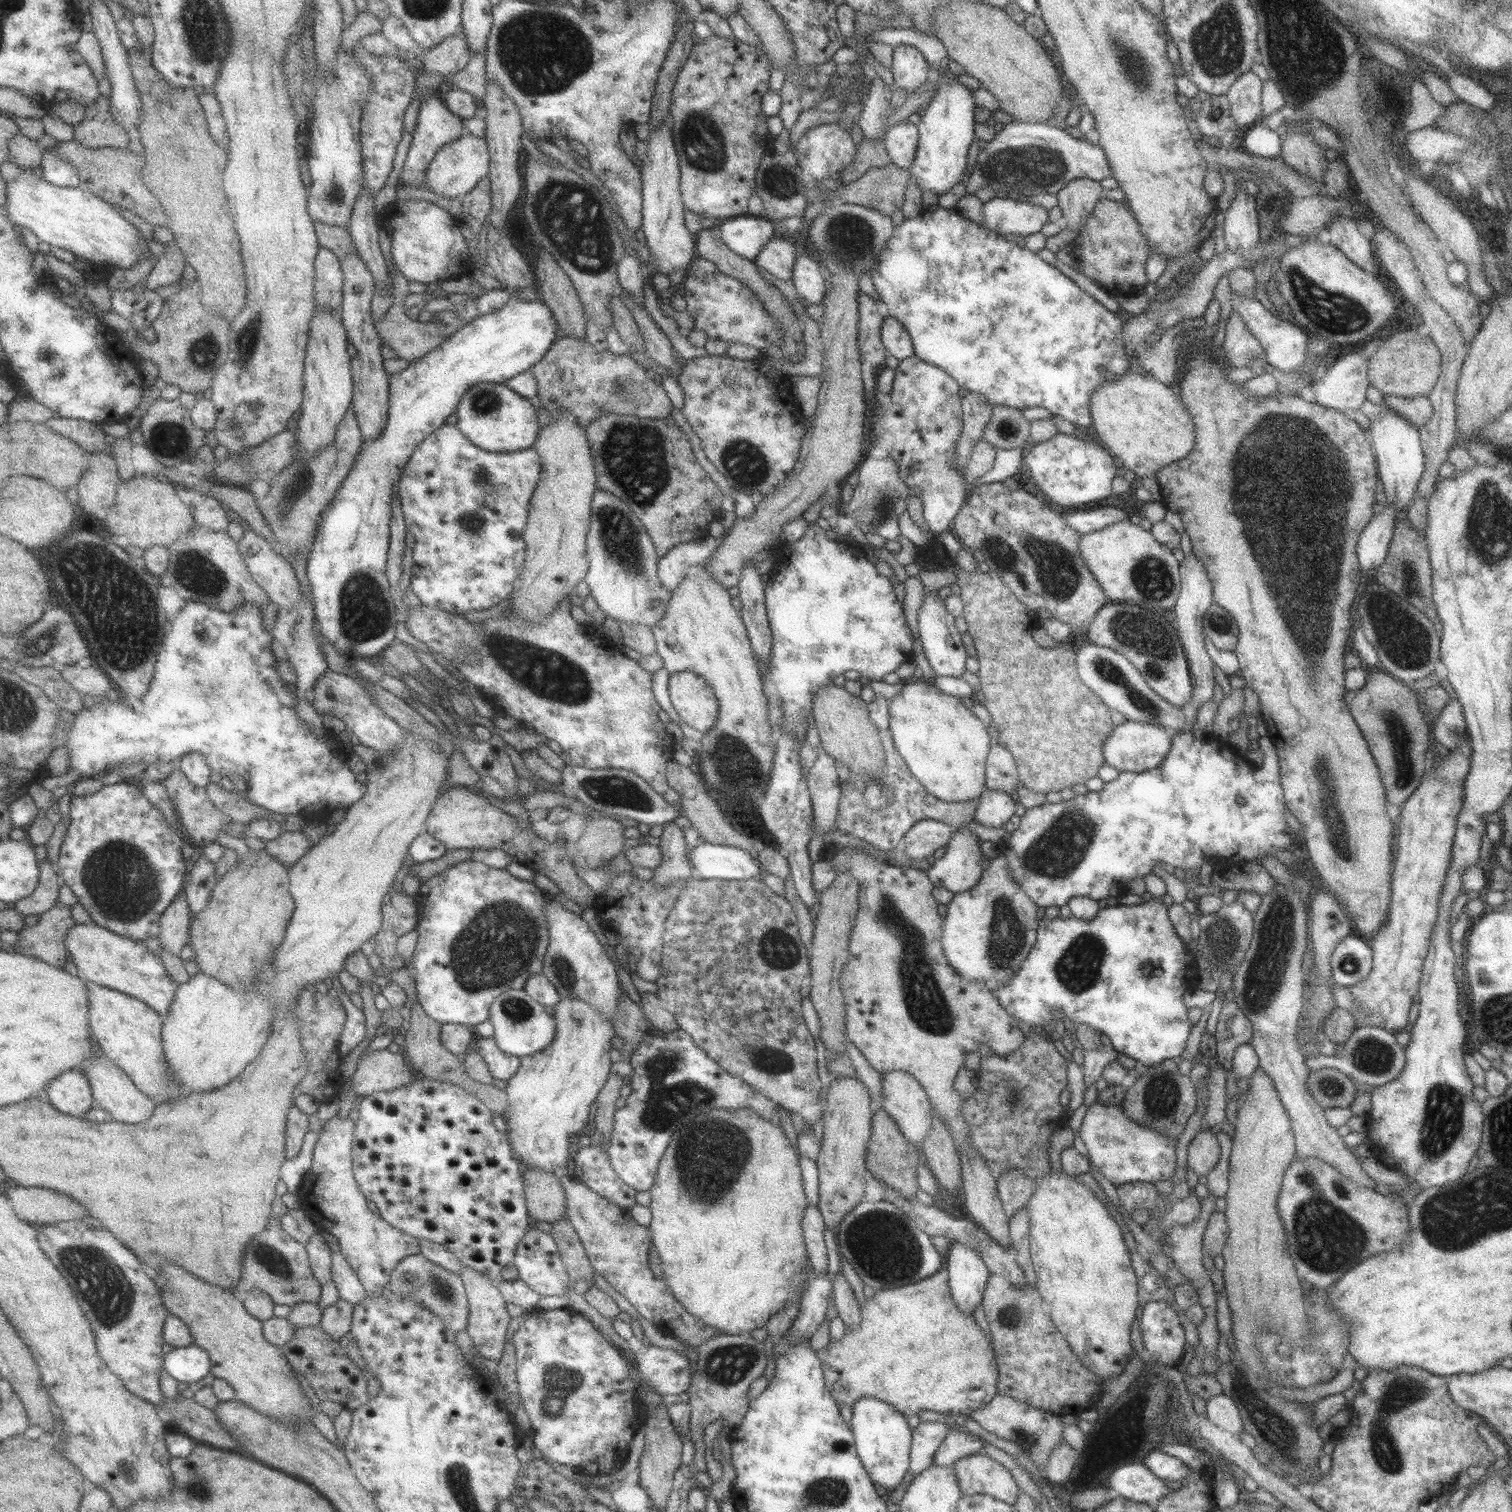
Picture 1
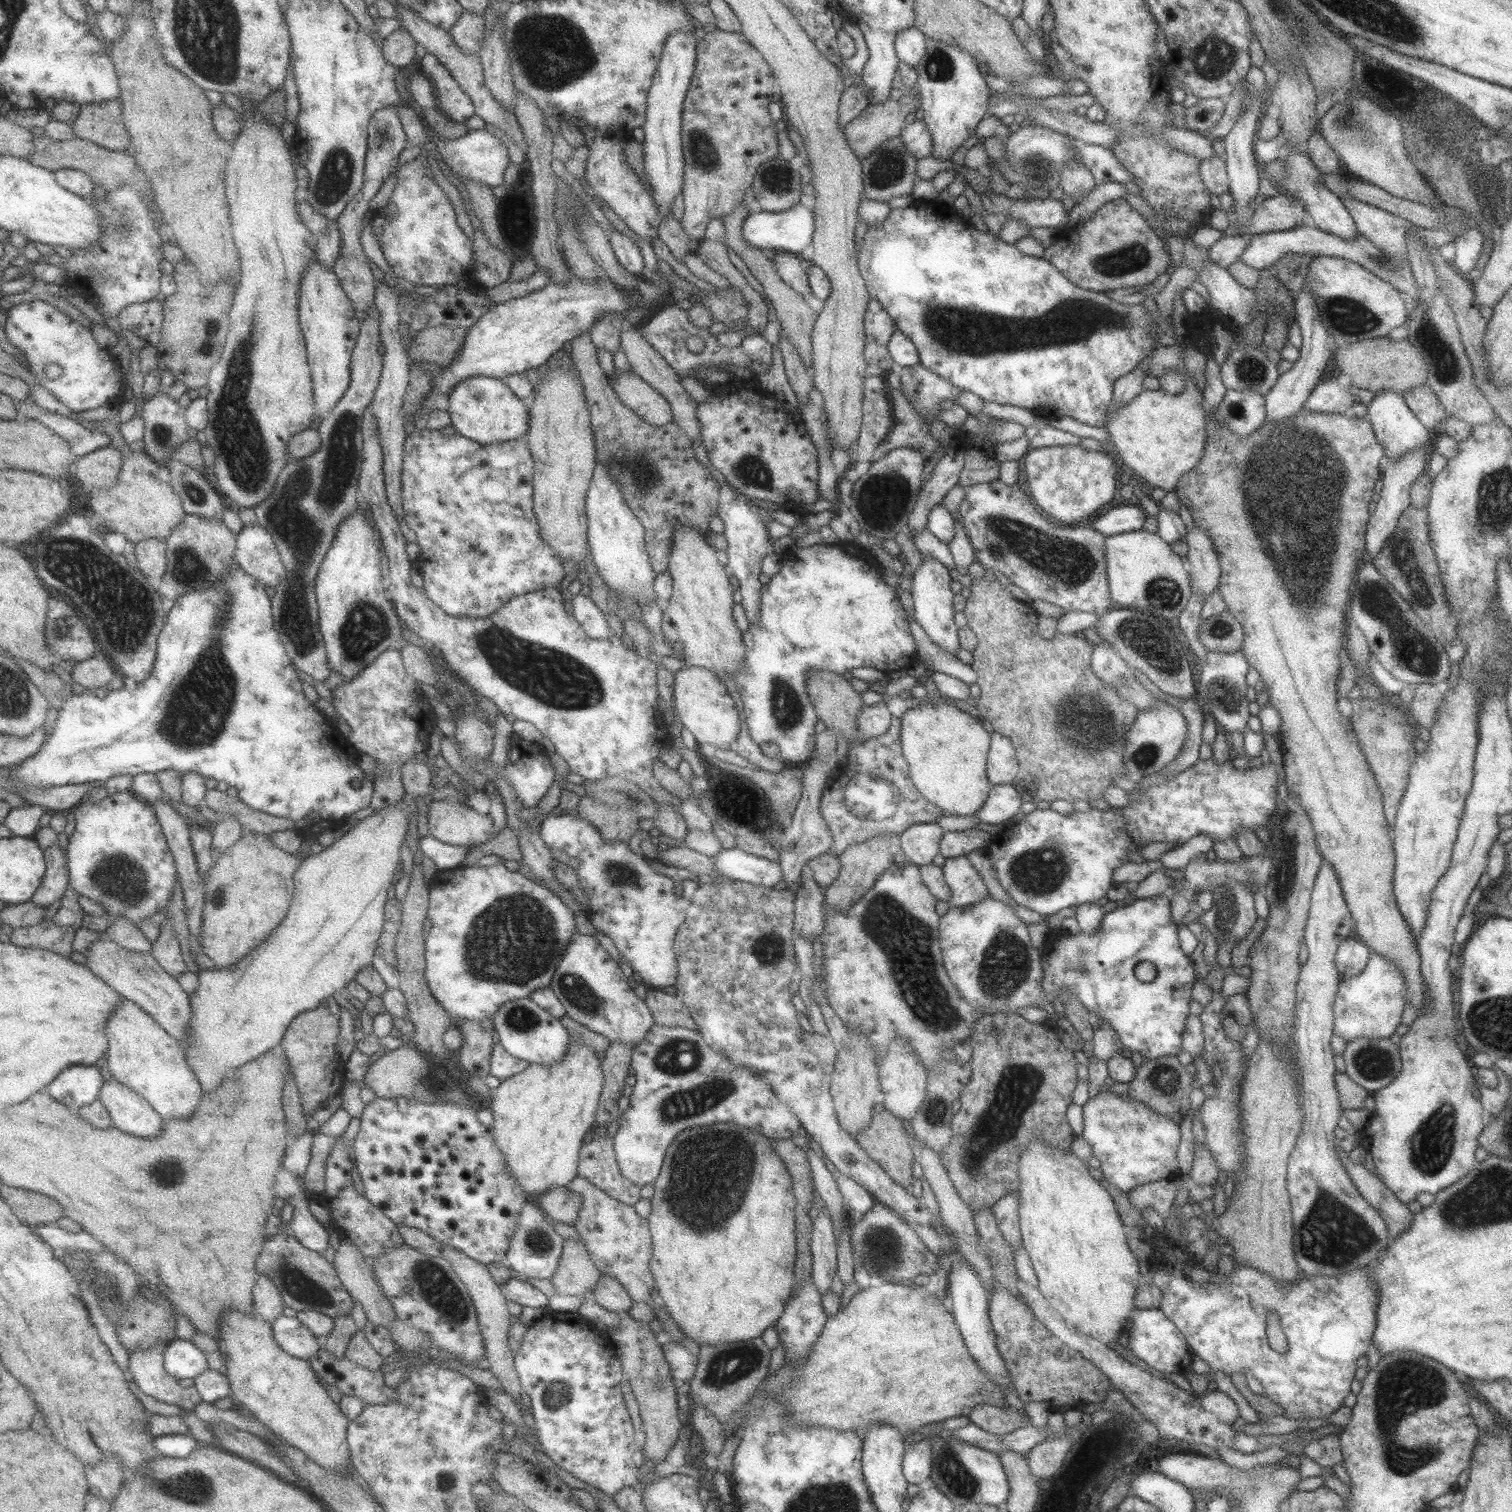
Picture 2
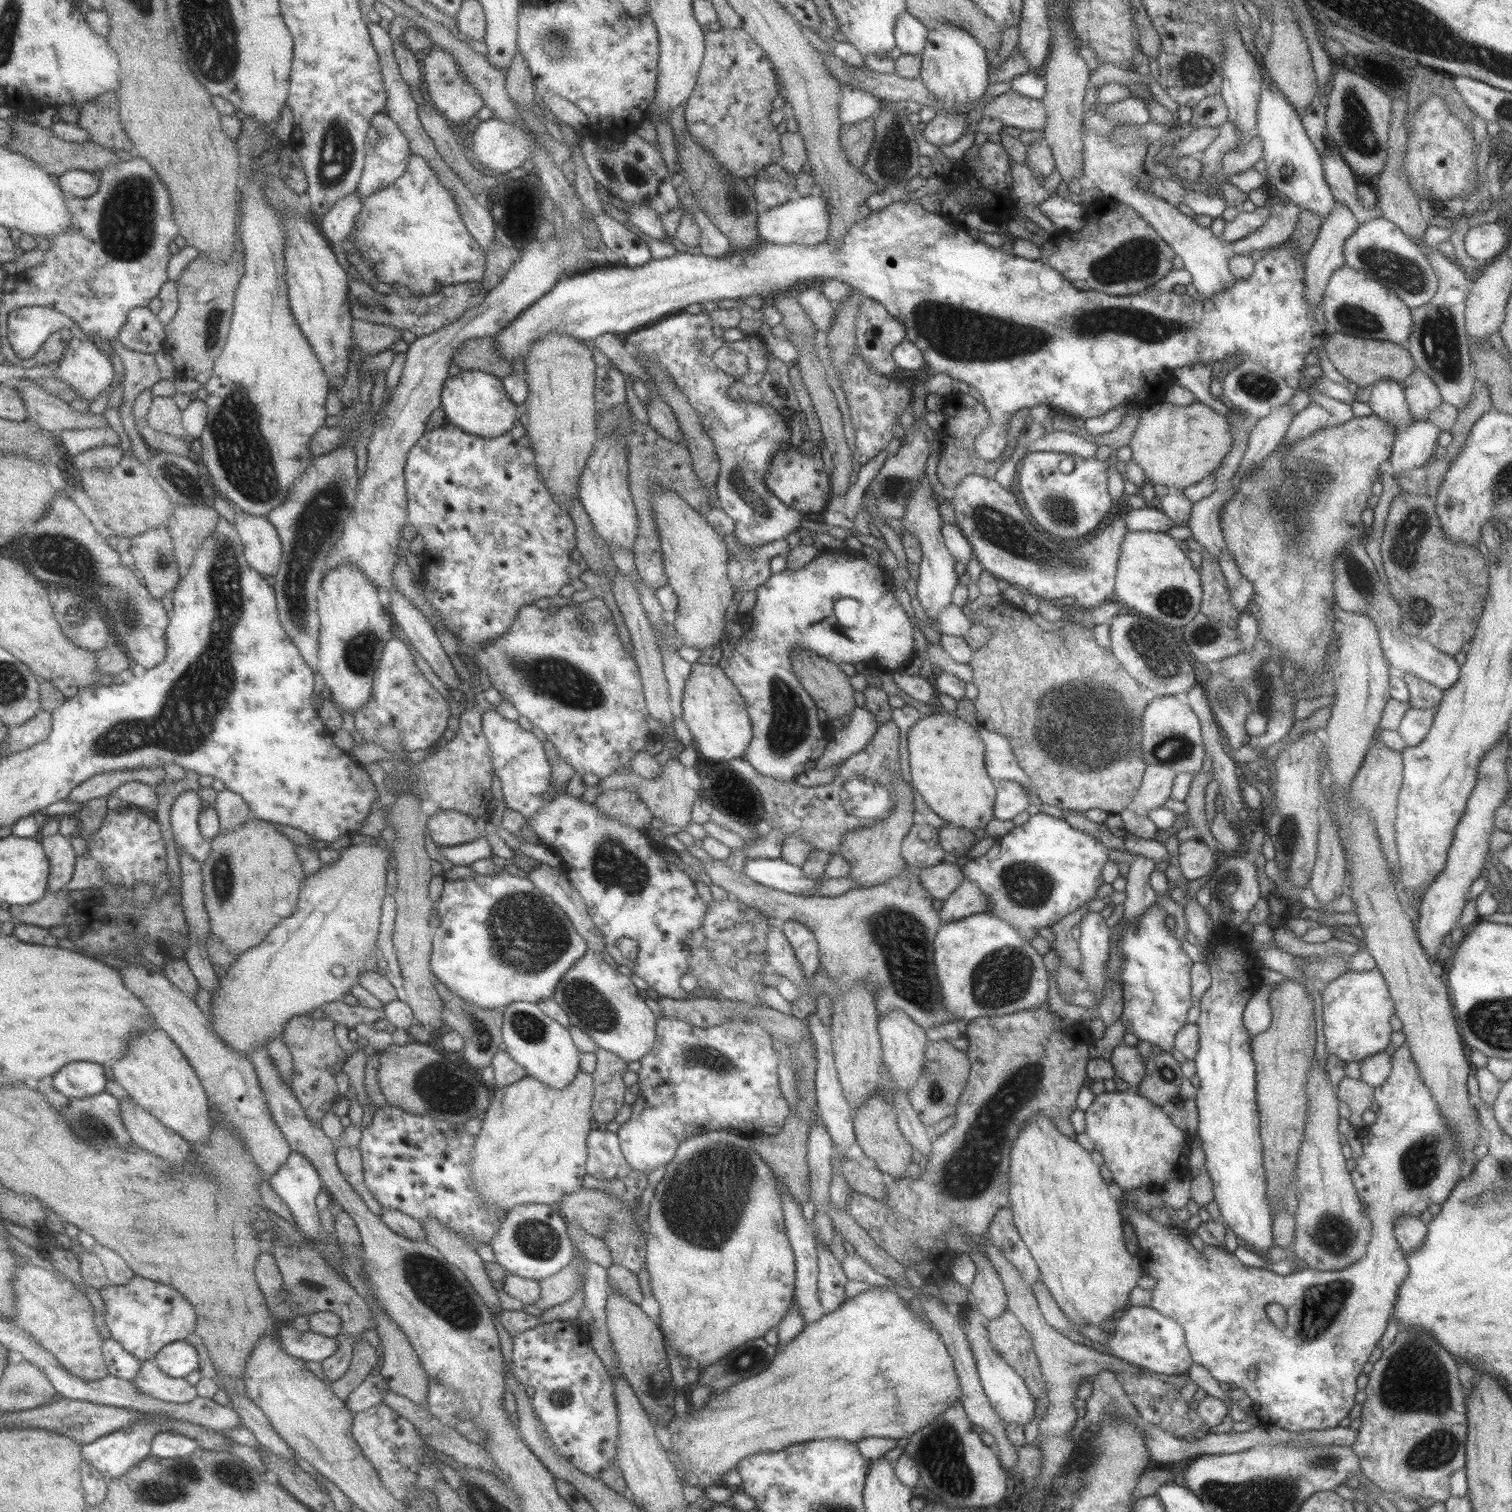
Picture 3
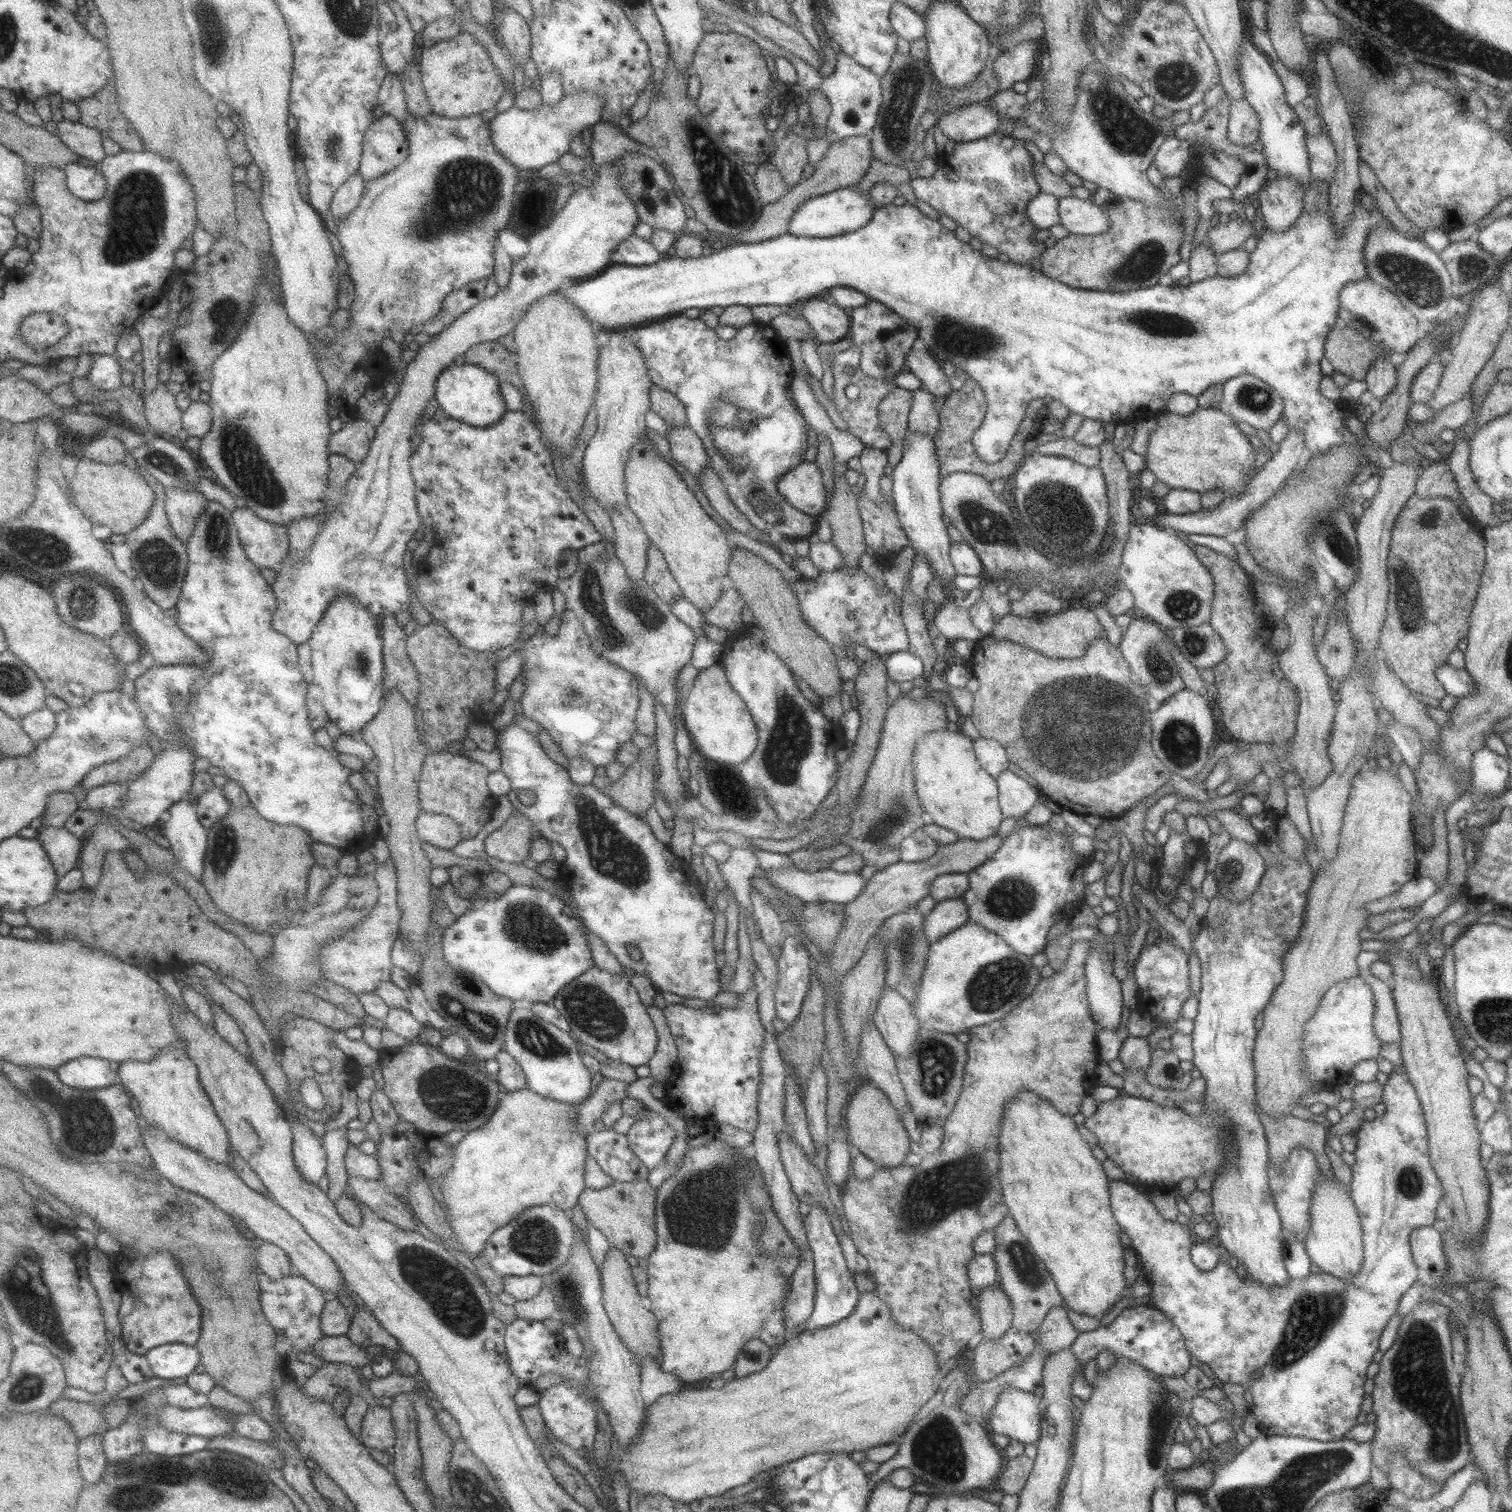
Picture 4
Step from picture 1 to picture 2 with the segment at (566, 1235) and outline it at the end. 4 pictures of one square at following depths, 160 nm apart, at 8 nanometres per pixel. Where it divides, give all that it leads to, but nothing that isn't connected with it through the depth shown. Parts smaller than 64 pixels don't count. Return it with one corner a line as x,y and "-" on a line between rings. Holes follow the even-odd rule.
565,1238
562,1254
553,1276
549,1278
557,1295
583,1295
596,1285
601,1276
584,1246
577,1240

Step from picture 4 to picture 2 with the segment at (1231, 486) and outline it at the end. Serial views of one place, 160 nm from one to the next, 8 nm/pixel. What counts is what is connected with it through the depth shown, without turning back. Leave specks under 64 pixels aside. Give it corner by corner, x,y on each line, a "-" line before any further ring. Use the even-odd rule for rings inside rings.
1190,376
1186,377
1184,389
1176,395
1169,394
1161,388
1142,389
1120,409
1107,410
1104,427
1112,441
1108,447
1109,452
1121,468
1129,468
1137,479
1140,478
1147,482
1147,485
1162,488
1164,491
1173,491
1178,478
1199,462
1204,441
1207,440
1207,412
1201,407
1202,402
1201,390

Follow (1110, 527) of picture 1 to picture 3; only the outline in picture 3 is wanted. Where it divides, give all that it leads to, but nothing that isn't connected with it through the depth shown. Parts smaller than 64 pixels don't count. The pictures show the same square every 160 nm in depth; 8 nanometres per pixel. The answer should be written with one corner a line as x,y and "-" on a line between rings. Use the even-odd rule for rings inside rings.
1134,530
1124,534
1118,549
1114,599
1121,605
1154,618
1169,629
1185,627
1200,612
1200,575
1179,548
1179,541
1163,532

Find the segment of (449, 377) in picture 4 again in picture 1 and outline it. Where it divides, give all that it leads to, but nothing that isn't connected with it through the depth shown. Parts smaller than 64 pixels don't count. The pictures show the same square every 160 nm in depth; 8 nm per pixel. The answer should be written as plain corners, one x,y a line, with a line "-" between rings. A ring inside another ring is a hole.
483,382
468,388
456,409
456,428
487,452
513,452
531,447
537,439
537,410
530,399
515,394
504,383

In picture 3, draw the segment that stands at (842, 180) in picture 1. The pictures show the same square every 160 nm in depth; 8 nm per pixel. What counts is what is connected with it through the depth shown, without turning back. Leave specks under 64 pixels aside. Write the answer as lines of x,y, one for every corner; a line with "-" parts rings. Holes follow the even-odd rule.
877,114
854,123
840,125
840,142
843,156
855,170
863,172
863,164
874,141
874,120

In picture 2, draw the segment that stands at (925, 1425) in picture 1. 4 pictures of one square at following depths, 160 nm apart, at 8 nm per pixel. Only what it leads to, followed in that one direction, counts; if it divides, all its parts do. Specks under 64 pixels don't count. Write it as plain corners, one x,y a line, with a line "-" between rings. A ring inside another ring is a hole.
924,1437
918,1442
912,1442
909,1446
906,1447
903,1453
902,1458
902,1473
905,1477
905,1480
909,1484
917,1484
919,1486
923,1485
924,1482
927,1482
930,1478
930,1470
932,1469
932,1454
931,1447
928,1438

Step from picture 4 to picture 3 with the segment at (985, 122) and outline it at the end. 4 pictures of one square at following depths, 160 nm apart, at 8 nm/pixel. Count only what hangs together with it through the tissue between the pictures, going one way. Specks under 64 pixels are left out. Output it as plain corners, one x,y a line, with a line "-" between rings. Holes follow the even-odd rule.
937,112
920,131
922,139
935,147
952,144
963,135
965,130
966,114
949,114
948,112

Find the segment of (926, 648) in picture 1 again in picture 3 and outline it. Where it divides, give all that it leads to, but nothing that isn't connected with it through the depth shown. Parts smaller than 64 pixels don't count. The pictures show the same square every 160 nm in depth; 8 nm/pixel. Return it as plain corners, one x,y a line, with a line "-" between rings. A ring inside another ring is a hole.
924,473
922,480
912,490
901,521
904,526
904,533
911,533
916,536
922,554
921,560
917,565
916,598
921,608
923,608
925,616
932,619
933,630
940,634
936,616
942,608
945,608
945,606
951,603
951,593
953,592
953,588
957,586
958,577
953,569
953,562
955,560
946,549
941,533
939,532
940,522
943,520
938,513
938,501
932,498
932,492

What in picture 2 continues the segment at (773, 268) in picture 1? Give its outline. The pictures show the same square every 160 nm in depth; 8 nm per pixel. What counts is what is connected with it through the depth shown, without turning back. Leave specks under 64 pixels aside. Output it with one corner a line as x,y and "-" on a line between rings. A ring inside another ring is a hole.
779,251
770,258
783,283
795,290
804,299
811,295
806,275
806,268
810,266
810,263
806,256
789,251

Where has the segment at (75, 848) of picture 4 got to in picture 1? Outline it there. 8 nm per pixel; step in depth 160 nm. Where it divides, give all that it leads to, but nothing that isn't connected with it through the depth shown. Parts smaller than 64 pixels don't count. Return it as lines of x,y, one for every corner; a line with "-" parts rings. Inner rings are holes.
44,860
41,864
40,883
35,892
31,896
19,900
15,903
15,908
21,912
23,916
43,915
44,912
51,910
57,903
59,898
59,882
60,875
57,866
51,862

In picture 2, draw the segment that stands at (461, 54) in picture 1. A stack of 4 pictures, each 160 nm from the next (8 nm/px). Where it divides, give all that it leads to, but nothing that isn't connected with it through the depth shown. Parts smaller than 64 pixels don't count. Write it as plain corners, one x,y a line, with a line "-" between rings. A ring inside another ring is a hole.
463,10
462,16
453,27
449,28
455,46
458,46
463,52
476,53
484,41
483,38
483,14
473,14

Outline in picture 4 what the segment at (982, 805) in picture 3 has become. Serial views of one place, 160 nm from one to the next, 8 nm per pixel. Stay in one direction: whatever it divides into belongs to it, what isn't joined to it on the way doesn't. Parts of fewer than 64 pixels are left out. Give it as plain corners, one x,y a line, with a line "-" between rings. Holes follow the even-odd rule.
939,729
921,735
916,741
911,755
913,781
916,795
924,812
930,815
935,824
958,834
959,839
981,840
995,834
999,822
1004,819
998,805
998,786
977,762
973,741
960,730

